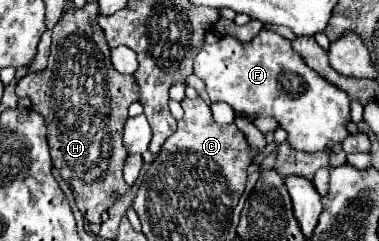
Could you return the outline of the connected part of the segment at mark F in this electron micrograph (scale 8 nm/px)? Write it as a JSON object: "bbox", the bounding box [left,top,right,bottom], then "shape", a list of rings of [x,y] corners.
{"bbox":[194,30,348,152],"shape":[[[262,30],[250,42],[240,42],[236,36],[220,36],[214,44],[204,42],[194,58],[194,74],[206,84],[212,102],[226,102],[238,114],[274,116],[288,132],[288,144],[294,150],[316,152],[348,136],[348,98],[326,78],[308,68],[290,46],[290,40],[274,30]]]}

